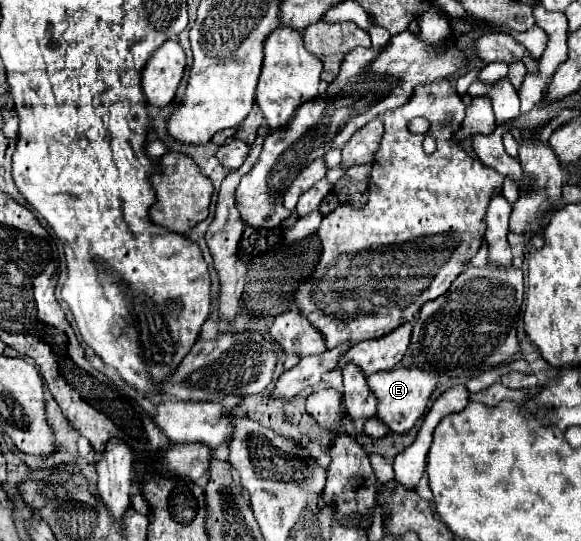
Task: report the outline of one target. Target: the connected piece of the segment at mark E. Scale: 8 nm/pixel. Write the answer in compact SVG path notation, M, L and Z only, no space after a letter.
M395 368L385 372L375 372L367 378L369 388L377 396L377 418L383 420L393 432L407 432L413 428L413 424L425 414L427 402L437 386L439 374L419 370L419 368Z

